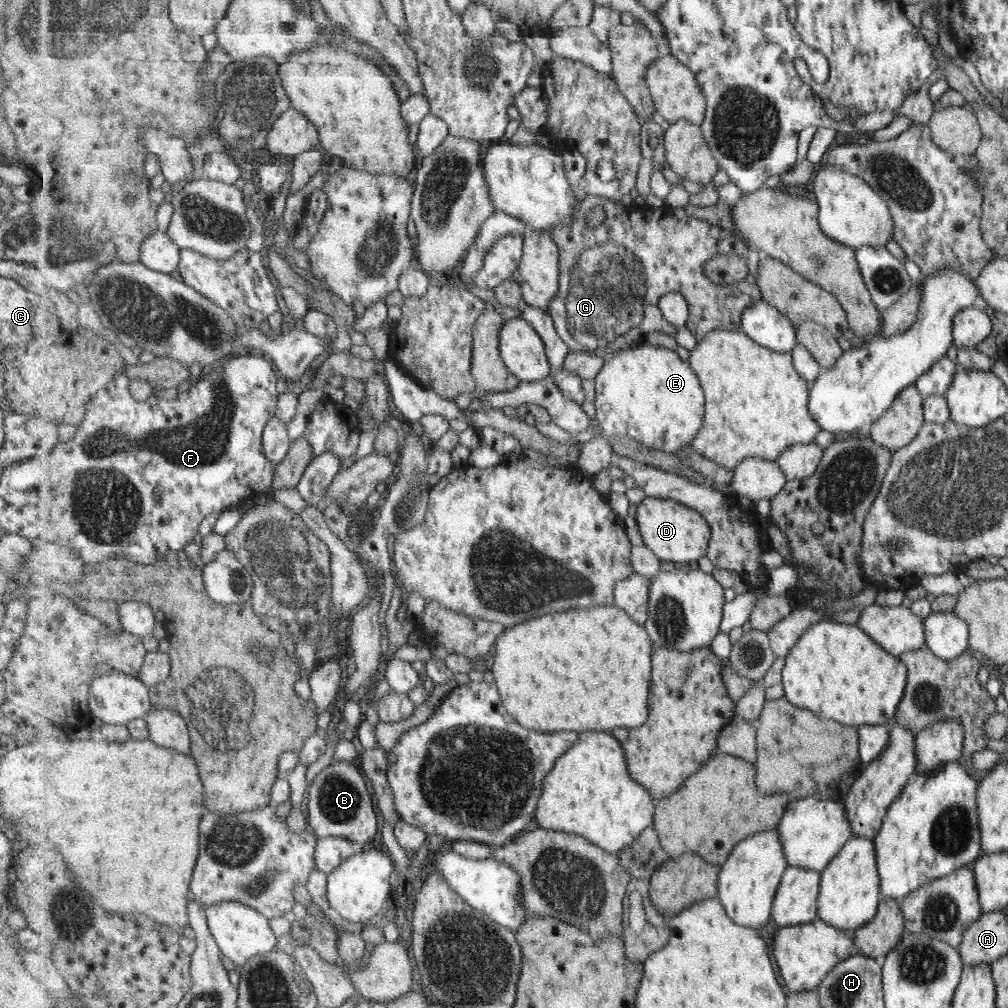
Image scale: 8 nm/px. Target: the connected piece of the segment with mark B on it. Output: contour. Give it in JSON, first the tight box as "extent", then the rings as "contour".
{"extent":[307,761,379,844],"contour":[[[332,761],[316,775],[308,790],[307,826],[314,830],[316,837],[343,837],[364,844],[379,830],[379,819],[375,812],[369,784],[365,774],[355,763]]]}

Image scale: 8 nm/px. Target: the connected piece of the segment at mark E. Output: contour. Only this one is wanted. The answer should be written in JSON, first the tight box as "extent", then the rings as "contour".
{"extent":[596,341,706,454],"contour":[[[649,341],[617,351],[596,379],[597,420],[604,434],[628,436],[649,448],[676,454],[694,442],[706,417],[706,393],[689,362]]]}

